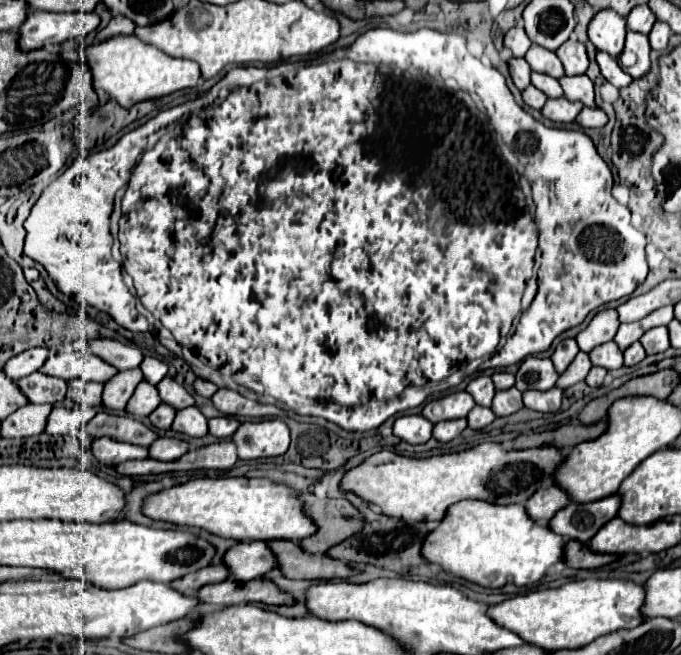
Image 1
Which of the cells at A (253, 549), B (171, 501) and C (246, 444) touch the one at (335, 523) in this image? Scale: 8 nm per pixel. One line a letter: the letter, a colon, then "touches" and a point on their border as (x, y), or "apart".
A: apart
B: touches (307, 516)
C: apart

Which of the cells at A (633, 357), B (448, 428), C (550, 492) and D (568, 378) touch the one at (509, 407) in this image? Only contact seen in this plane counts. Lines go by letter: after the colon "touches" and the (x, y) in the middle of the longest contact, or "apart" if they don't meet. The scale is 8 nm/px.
A: apart
B: apart
C: apart
D: apart

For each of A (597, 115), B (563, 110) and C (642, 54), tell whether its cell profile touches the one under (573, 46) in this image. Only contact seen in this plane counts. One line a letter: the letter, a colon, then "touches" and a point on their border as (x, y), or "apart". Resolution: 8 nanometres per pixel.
A: apart
B: apart
C: apart

